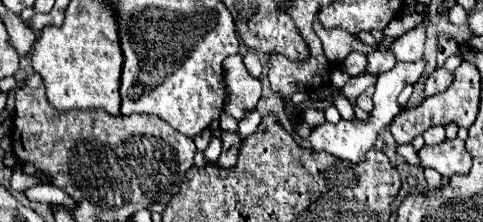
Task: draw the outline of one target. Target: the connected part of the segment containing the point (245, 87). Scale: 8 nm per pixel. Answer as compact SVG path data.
M241 54L229 56L223 62L223 72L225 72L225 84L229 84L229 108L225 108L225 112L241 120L245 116L245 110L255 108L259 102L261 80L249 74Z

